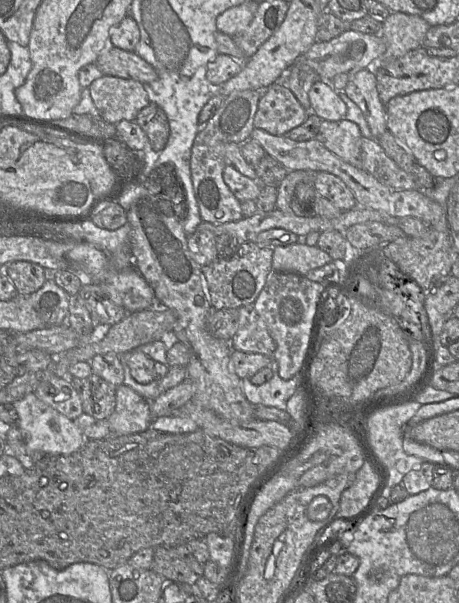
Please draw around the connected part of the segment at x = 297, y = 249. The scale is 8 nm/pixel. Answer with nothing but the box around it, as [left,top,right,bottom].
[272,243,332,276]

